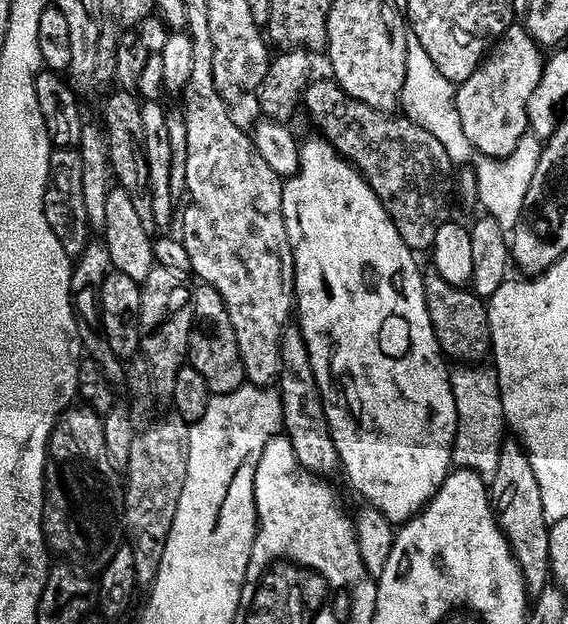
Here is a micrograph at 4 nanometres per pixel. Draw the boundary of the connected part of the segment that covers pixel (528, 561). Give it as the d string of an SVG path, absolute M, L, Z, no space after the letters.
M503 439L498 454L496 471L490 479L490 488L496 497L496 515L499 528L509 543L510 553L520 566L526 579L526 591L531 597L539 596L547 587L550 576L550 555L548 554L549 521L544 518L543 503L536 476L528 462L527 454L517 439Z

